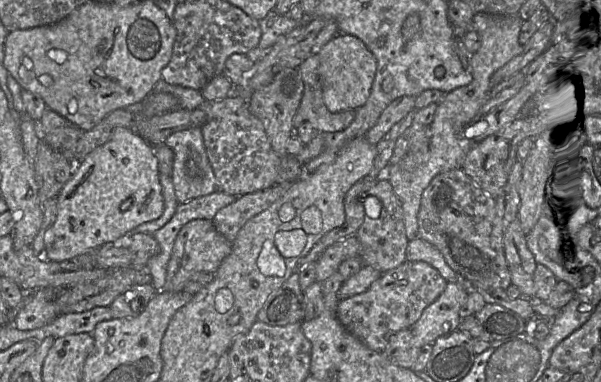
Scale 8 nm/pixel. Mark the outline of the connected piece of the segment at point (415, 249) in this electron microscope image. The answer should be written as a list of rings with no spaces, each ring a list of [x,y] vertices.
[[[419,236],[409,241],[406,249],[406,260],[427,262],[437,269],[447,281],[464,281],[464,278],[448,265],[441,252]]]

